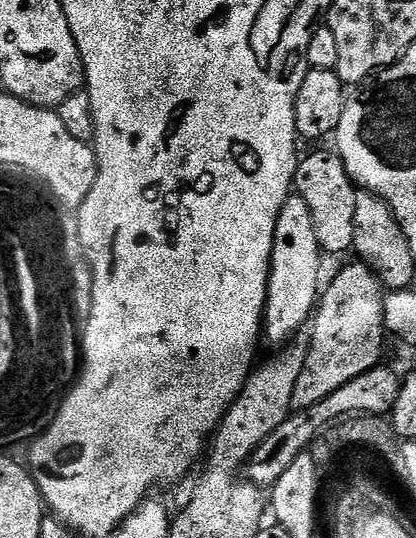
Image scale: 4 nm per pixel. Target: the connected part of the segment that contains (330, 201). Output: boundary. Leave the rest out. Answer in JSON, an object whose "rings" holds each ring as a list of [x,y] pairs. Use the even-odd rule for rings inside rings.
{"rings":[[[335,151],[312,152],[305,160],[303,157],[297,163],[294,192],[295,195],[302,198],[302,202],[306,202],[306,206],[310,210],[310,218],[314,218],[314,235],[318,237],[318,246],[321,253],[333,252],[334,255],[340,256],[343,252],[351,253],[353,251],[354,206],[356,205],[357,191],[356,185],[352,183],[351,178],[348,176],[346,166],[340,161],[339,155]]]}

